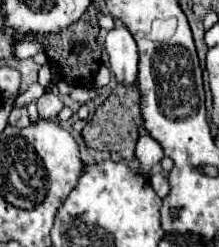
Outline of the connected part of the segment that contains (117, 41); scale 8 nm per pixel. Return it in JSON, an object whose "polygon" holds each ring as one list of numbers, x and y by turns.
{"polygon":[[115,27,105,37,105,49,109,53,111,71,119,83,137,81,137,45,127,27]]}

